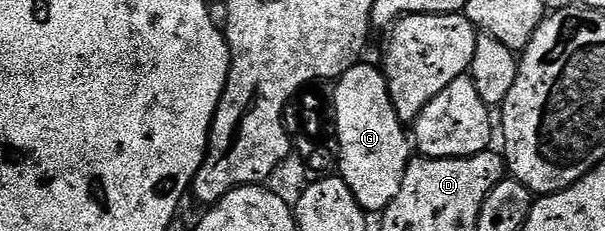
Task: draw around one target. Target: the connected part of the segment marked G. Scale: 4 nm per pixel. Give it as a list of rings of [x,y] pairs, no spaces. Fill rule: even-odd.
[[[361,60],[356,63],[356,65],[351,66],[351,68],[341,76],[341,78],[335,79],[334,89],[332,92],[332,112],[336,120],[336,129],[334,131],[334,142],[340,145],[340,150],[338,149],[338,174],[339,177],[343,178],[344,183],[350,188],[350,192],[354,192],[354,196],[358,200],[358,204],[366,212],[383,212],[386,207],[390,204],[390,200],[394,200],[394,196],[398,196],[398,188],[402,188],[402,176],[406,172],[408,163],[410,161],[410,153],[408,154],[408,146],[410,150],[410,138],[404,135],[404,130],[406,130],[405,123],[400,121],[398,112],[394,112],[394,104],[392,102],[392,97],[388,91],[388,81],[384,78],[383,69],[379,65],[371,66],[367,60]]]

